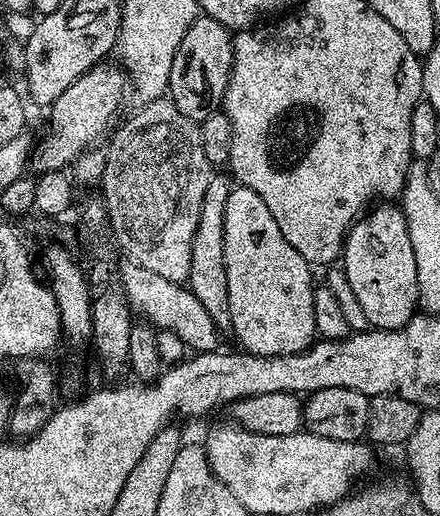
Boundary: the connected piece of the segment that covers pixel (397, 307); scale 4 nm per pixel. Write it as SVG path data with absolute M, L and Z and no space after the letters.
M379 203L355 220L342 248L340 270L348 278L348 286L352 286L352 291L356 294L371 329L396 330L408 323L419 311L415 251L412 250L406 216L397 203Z

